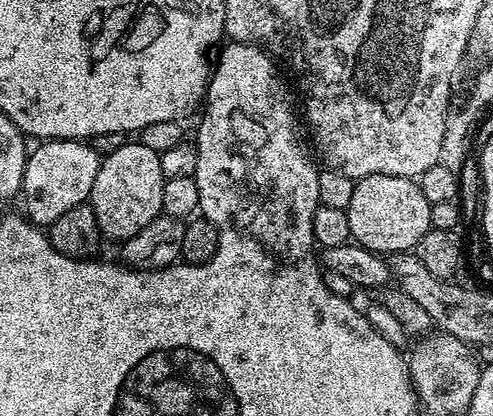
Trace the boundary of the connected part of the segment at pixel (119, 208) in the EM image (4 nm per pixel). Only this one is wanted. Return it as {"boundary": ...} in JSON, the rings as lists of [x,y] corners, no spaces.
{"boundary":[[[140,140],[125,141],[124,146],[101,161],[90,204],[98,216],[98,228],[105,239],[133,238],[150,220],[161,217],[164,173],[159,153],[143,145]]]}

